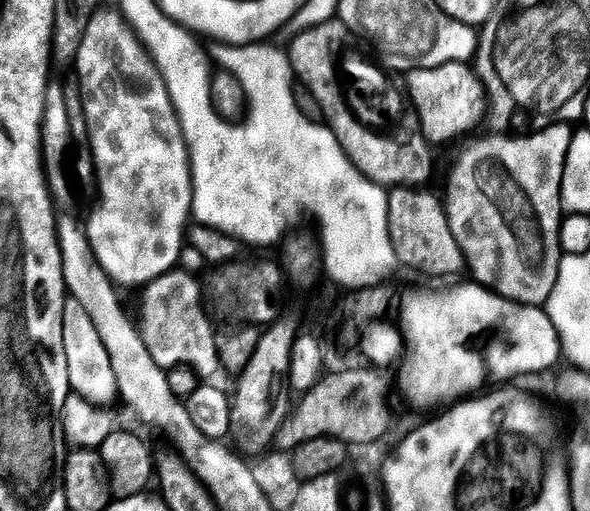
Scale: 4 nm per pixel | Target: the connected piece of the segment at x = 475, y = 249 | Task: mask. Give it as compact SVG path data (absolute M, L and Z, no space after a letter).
M552 122L541 132L488 136L485 140L474 141L452 168L452 177L448 180L448 202L446 200L448 225L467 270L472 271L479 287L493 296L512 300L515 304L547 305L556 285L558 264L548 257L548 248L544 245L544 223L547 220L559 221L562 216L562 172L573 131L571 123Z

